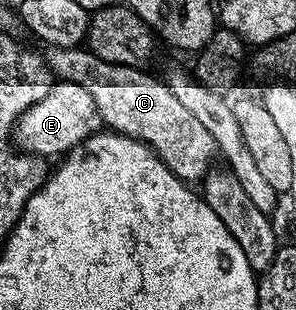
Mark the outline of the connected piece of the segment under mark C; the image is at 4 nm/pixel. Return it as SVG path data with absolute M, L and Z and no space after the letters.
M81 46L50 47L47 52L44 58L59 80L79 83L92 93L94 107L109 130L145 143L178 179L198 181L209 171L216 159L212 133L208 133L208 129L204 129L204 125L200 125L200 121L196 121L196 117L192 117L192 113L188 113L176 97L172 97L161 78L153 79L138 67L125 67L123 63L97 59L89 49Z

